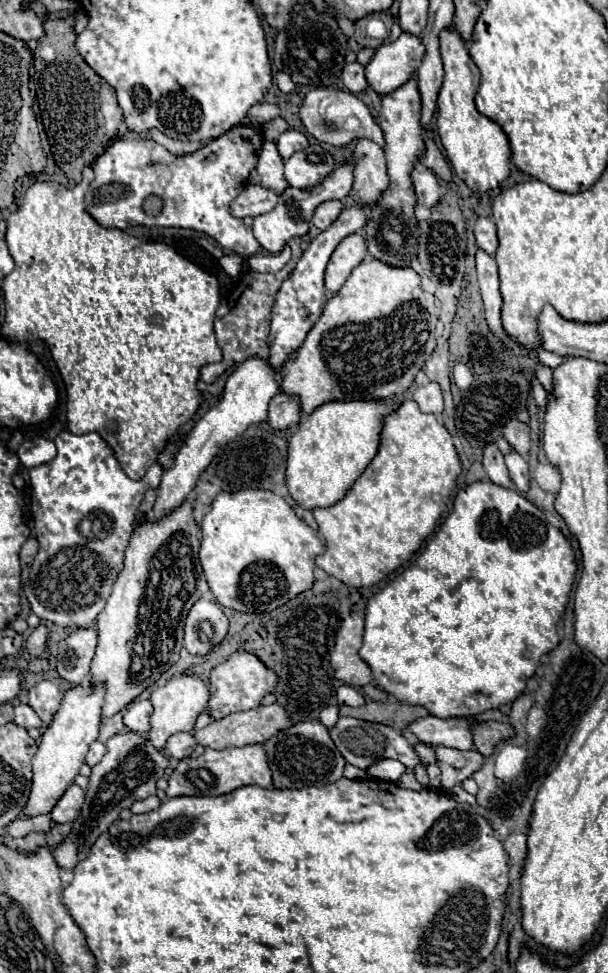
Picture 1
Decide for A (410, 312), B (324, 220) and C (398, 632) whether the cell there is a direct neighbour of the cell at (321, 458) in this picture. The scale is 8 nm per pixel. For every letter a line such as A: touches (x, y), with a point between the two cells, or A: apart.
A: touches (349, 401)
B: apart
C: apart

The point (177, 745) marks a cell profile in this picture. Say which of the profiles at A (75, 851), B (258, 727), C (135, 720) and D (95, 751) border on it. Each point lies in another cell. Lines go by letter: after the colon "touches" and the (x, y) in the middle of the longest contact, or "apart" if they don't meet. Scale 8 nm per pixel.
A: touches (166, 756)
B: touches (195, 738)
C: apart
D: apart

